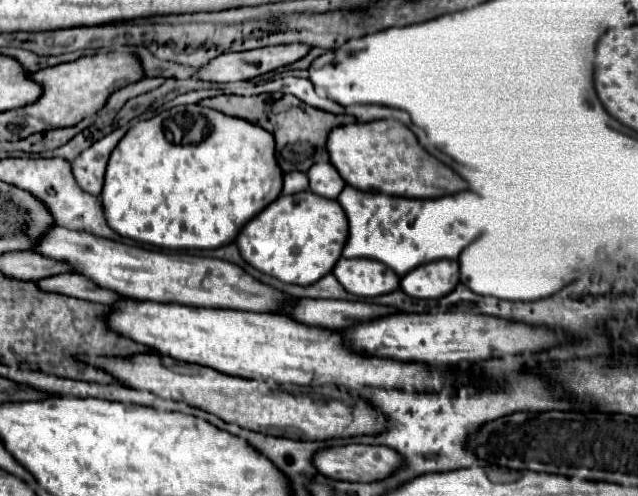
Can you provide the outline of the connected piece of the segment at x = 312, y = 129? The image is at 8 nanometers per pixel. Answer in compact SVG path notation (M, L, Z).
M285 94L281 100L271 104L269 120L275 126L273 136L275 136L275 142L277 142L277 162L279 162L281 170L283 172L293 172L293 170L307 172L313 164L317 164L321 160L323 162L329 160L327 148L325 148L329 132L335 126L351 124L357 118L355 116L347 116L347 114L335 116L335 114L323 112L323 110L317 110L317 108L309 108L309 104L301 104L301 100L297 100L295 96Z

